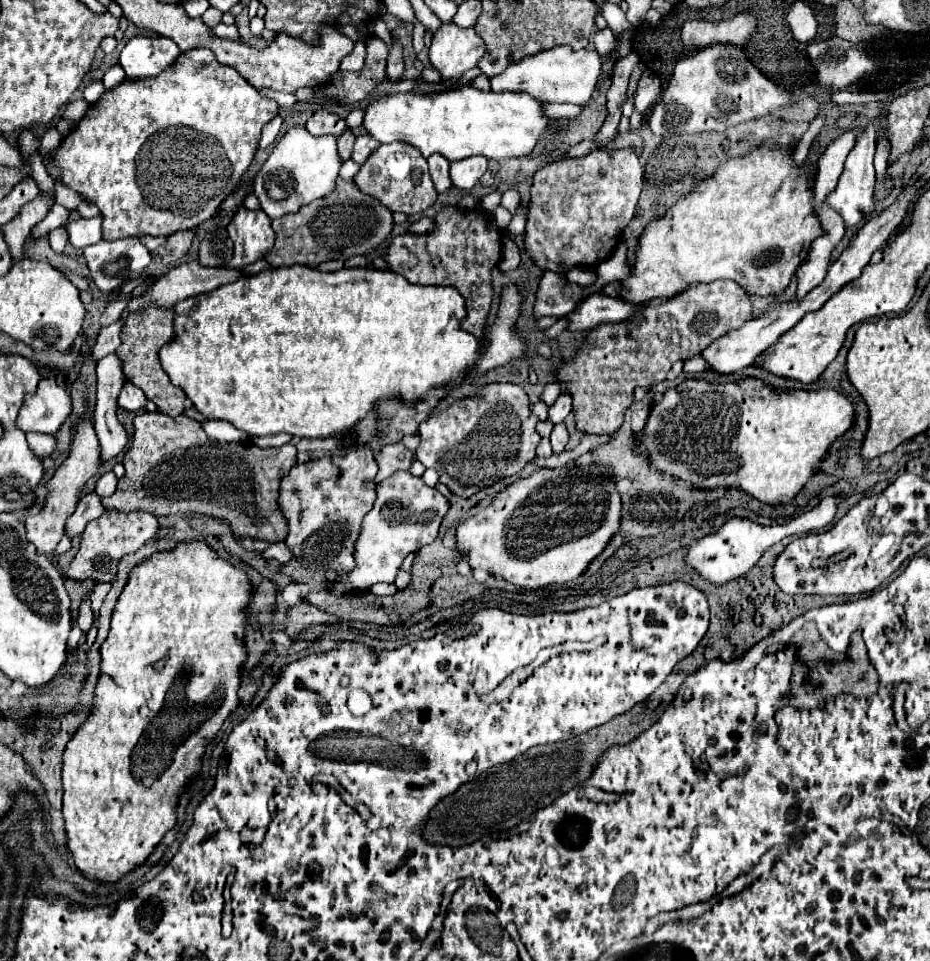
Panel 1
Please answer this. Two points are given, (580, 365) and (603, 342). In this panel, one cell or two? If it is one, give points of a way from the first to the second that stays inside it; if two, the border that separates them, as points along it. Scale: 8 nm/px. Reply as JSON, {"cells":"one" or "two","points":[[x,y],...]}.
{"cells":"one","points":[[582,355]]}

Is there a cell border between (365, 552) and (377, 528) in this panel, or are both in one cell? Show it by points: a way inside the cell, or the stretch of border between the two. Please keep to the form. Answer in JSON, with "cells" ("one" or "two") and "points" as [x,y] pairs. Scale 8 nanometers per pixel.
{"cells":"one","points":[[368,540]]}

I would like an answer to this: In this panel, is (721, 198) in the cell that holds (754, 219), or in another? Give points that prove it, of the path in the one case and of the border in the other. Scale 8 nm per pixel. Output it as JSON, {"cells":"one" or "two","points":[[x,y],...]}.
{"cells":"one","points":[[739,205]]}

